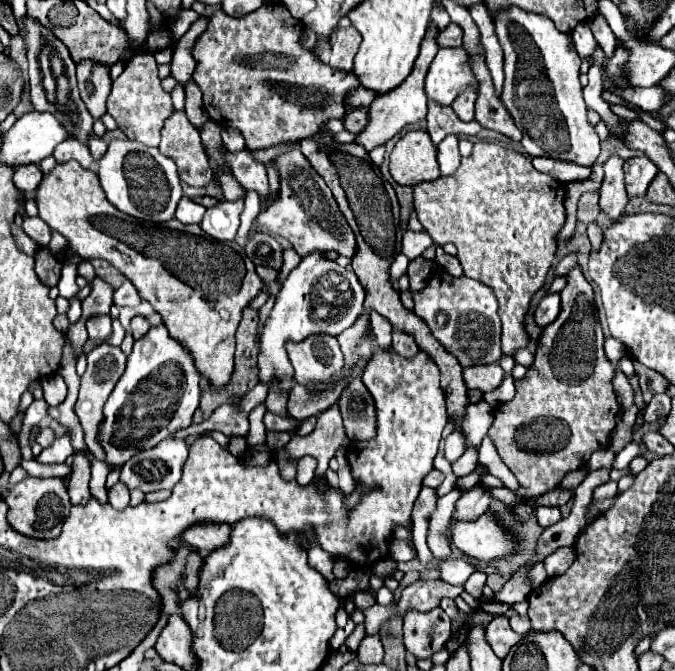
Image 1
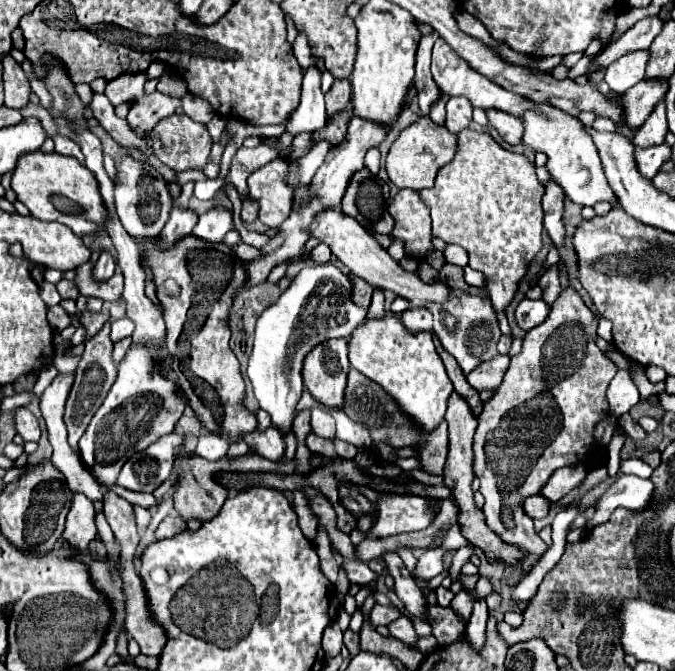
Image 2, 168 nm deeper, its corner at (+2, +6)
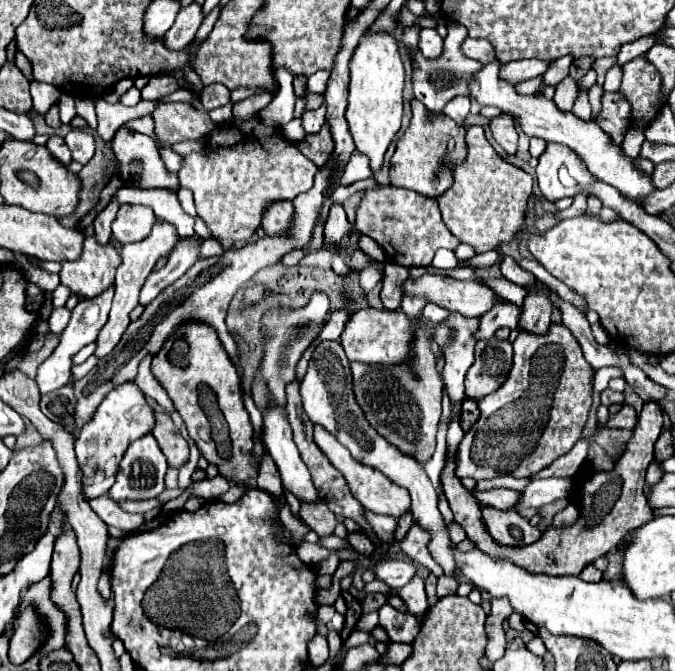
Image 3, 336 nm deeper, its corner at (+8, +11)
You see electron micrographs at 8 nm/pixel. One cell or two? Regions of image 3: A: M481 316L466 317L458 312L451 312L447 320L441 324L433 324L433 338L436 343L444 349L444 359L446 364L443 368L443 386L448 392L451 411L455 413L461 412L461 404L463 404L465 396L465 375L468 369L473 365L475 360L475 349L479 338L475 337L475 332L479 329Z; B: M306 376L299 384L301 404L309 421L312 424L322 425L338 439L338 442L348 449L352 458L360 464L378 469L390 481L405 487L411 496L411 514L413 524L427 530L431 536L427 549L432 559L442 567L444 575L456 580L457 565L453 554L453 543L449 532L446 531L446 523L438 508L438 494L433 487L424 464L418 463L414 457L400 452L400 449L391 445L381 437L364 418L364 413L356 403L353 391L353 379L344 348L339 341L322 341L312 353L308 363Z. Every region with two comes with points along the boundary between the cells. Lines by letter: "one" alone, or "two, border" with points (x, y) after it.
A: one
B: one

